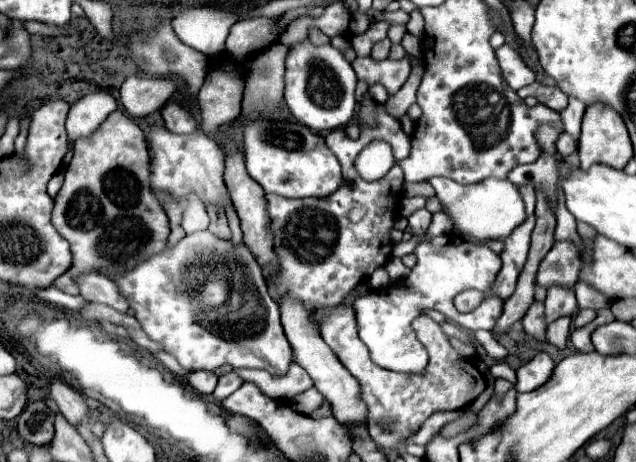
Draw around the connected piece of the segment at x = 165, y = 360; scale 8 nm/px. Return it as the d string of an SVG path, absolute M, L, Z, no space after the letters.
M156 352L154 354L154 358L156 360L160 360L170 372L174 372L174 374L178 374L178 376L184 376L184 374L188 374L188 370L184 370L178 362L176 362L176 358L172 356L172 354L168 354L168 352Z

